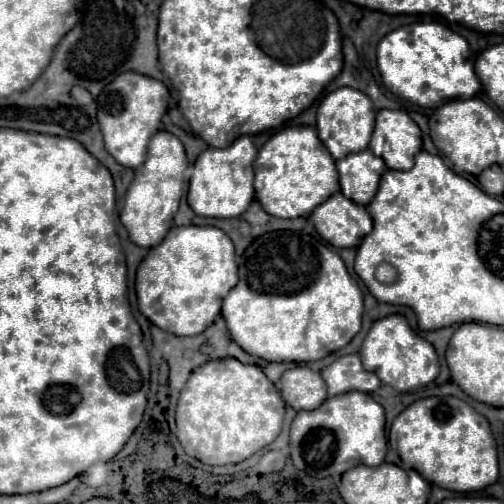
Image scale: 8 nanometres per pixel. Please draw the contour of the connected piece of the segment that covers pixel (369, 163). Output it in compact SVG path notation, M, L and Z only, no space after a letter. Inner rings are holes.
M364 149L336 161L336 169L340 173L341 192L358 205L368 205L378 191L378 181L386 165L370 149Z

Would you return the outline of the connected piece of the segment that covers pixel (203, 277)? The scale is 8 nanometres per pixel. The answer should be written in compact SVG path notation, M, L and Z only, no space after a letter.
M172 227L164 241L150 249L136 271L140 311L160 329L174 335L198 335L214 323L222 299L238 283L234 245L216 227Z

